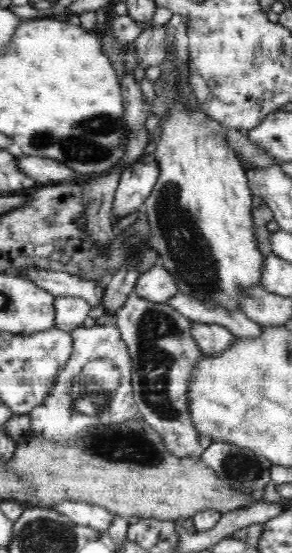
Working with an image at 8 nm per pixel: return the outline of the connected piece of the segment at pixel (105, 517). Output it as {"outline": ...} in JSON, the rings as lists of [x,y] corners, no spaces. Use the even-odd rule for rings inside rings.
{"outline":[[[65,499],[58,504],[54,504],[54,509],[65,516],[75,524],[83,525],[96,529],[97,531],[106,531],[115,524],[119,518],[110,509],[105,509],[103,505],[92,504],[90,501],[79,499]]]}

